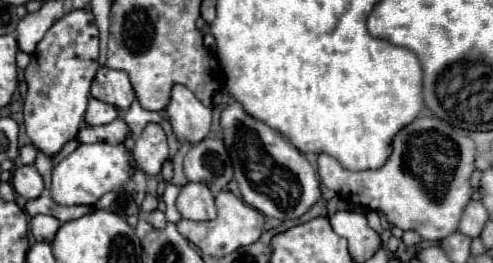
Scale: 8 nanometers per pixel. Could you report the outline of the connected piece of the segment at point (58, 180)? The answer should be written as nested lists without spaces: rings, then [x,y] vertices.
[[[80,144],[70,156],[66,156],[62,162],[56,164],[52,174],[52,198],[58,200],[58,204],[94,204],[98,202],[106,192],[120,190],[128,180],[130,160],[124,144]]]

